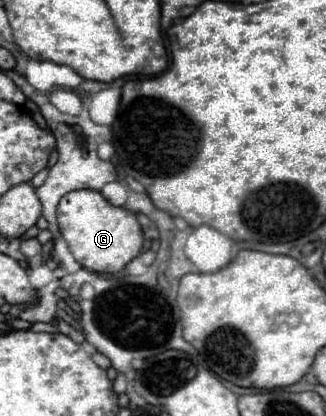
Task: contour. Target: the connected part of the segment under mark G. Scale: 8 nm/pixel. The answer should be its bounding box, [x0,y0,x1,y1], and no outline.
[57,189,143,273]

